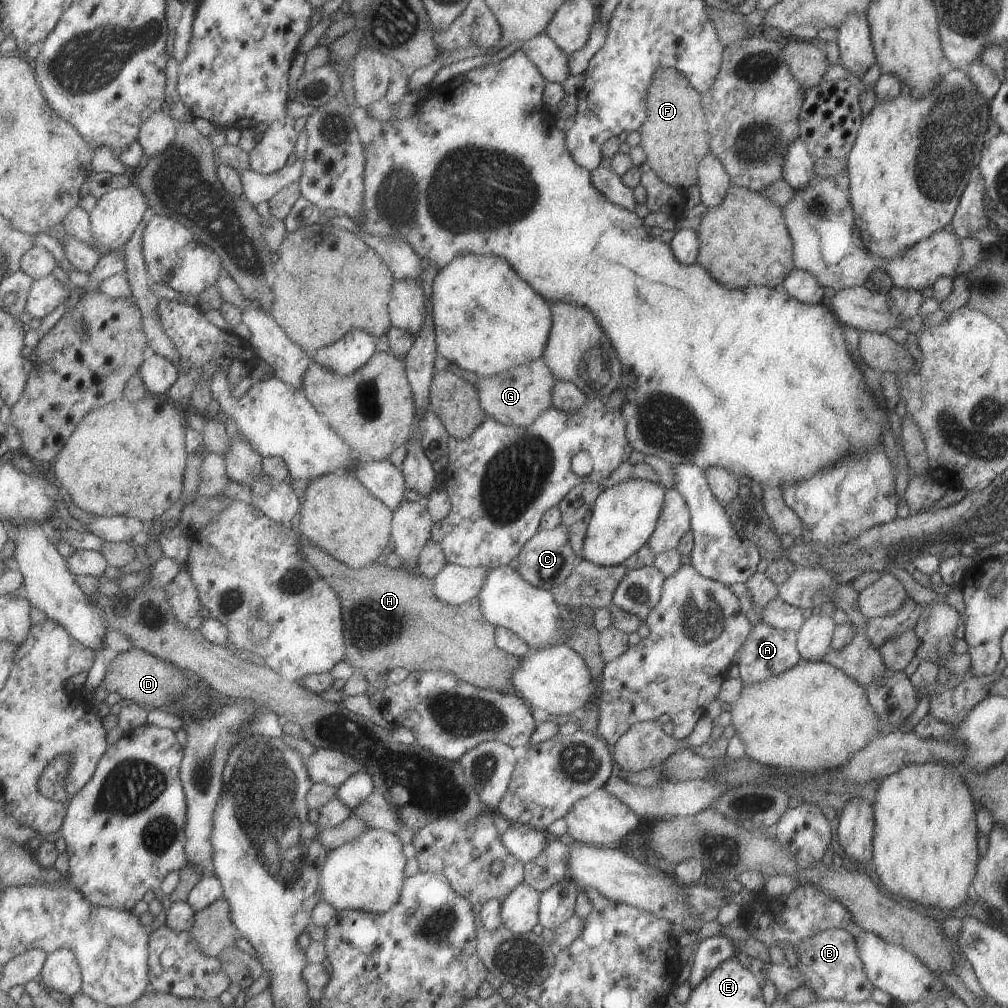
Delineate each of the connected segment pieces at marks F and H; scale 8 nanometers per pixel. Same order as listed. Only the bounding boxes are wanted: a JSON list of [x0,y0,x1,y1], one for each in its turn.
[[639,68,709,190],[301,538,523,694]]

